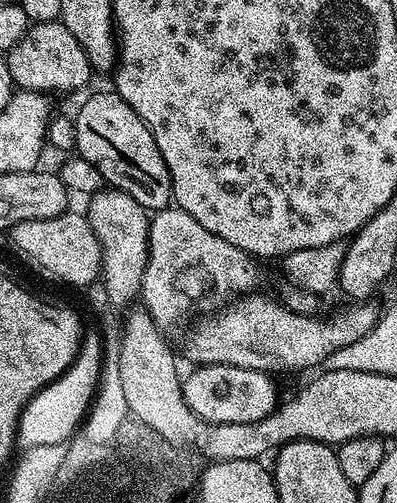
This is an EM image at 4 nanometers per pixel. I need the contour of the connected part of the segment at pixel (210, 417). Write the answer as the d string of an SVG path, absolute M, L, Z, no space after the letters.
M200 365L192 368L192 373L186 374L183 381L183 402L197 414L199 420L207 421L210 425L226 426L229 423L257 423L271 413L276 412L281 396L275 390L270 376L256 369L242 369L232 365Z

